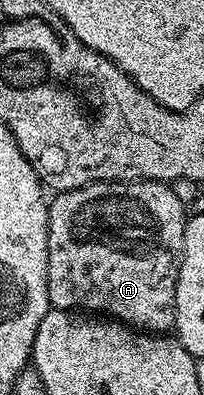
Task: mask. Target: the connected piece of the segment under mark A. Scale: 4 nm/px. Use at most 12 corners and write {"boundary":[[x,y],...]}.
{"boundary":[[163,182],[49,202],[47,292],[174,329],[187,206]]}

